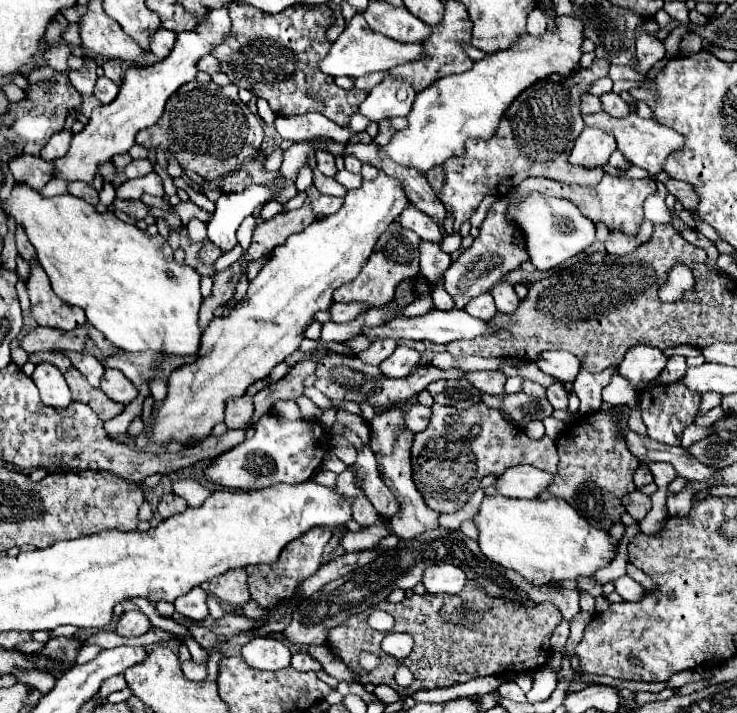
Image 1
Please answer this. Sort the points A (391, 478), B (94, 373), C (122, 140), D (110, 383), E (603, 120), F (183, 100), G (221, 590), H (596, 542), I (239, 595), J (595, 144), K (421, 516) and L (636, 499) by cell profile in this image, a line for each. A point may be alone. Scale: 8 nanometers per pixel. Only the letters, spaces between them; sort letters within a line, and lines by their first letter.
A K
B
C
D
E
F
G I
H
J
L

